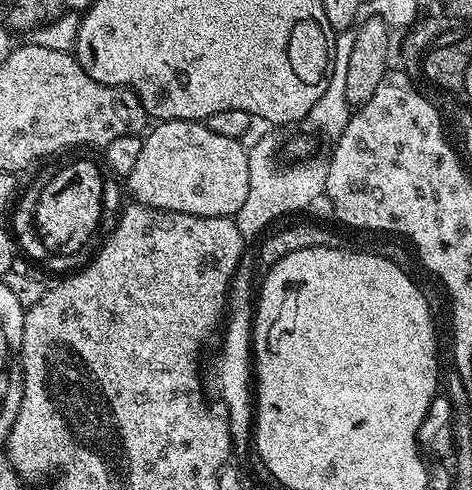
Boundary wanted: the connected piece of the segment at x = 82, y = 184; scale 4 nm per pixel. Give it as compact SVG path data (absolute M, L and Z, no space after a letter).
M76 160L56 172L48 185L40 188L40 201L36 207L36 233L48 247L49 253L76 252L92 236L100 224L100 211L104 208L104 180L100 177L99 163Z

